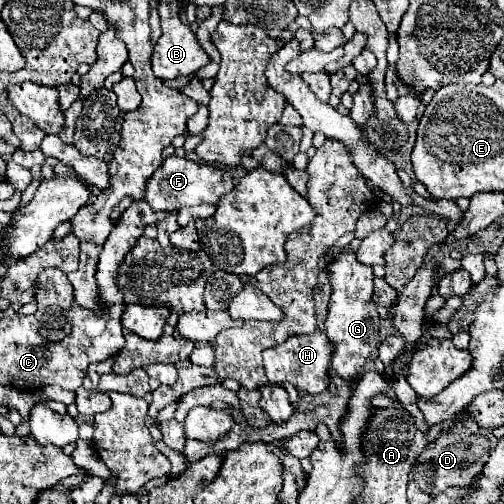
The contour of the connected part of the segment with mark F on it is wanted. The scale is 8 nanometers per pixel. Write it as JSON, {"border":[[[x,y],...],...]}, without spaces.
{"border":[[[171,155],[167,161],[159,165],[155,175],[147,181],[145,201],[155,207],[155,211],[179,211],[181,207],[201,205],[201,203],[217,203],[225,193],[233,189],[233,177],[223,167],[207,167],[203,163],[195,163],[177,155]]]}

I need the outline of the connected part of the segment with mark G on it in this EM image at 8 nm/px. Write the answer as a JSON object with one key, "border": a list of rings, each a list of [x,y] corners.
{"border":[[[355,251],[341,253],[335,261],[327,265],[329,271],[329,285],[333,289],[329,301],[329,313],[325,321],[325,333],[333,343],[331,365],[329,365],[329,391],[335,395],[335,385],[331,375],[341,377],[343,381],[357,381],[359,373],[363,371],[369,355],[377,349],[379,343],[379,315],[377,305],[373,303],[373,271],[367,265],[357,261]]]}

